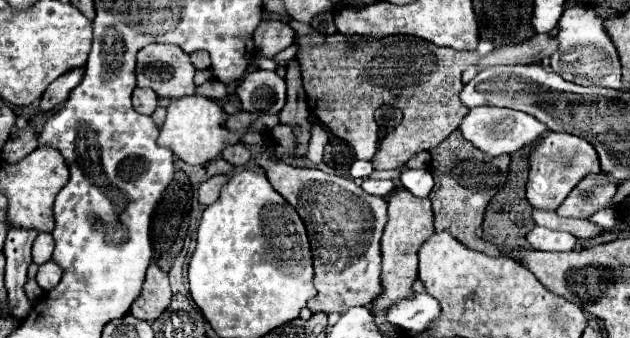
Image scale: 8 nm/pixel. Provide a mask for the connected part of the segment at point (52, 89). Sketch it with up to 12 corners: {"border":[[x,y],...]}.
{"border":[[74,67],[48,85],[40,113],[54,109],[80,85],[84,67]]}

